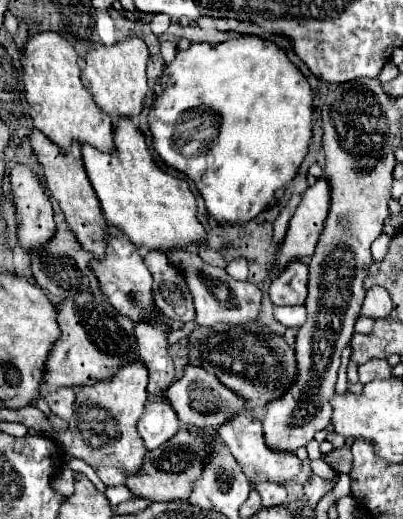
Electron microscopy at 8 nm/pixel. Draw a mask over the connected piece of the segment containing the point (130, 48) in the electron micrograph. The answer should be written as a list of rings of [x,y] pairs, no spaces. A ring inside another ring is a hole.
[[[126,38],[114,46],[98,46],[84,56],[82,84],[90,90],[96,104],[110,116],[138,116],[148,90],[146,82],[148,48],[140,38]]]

